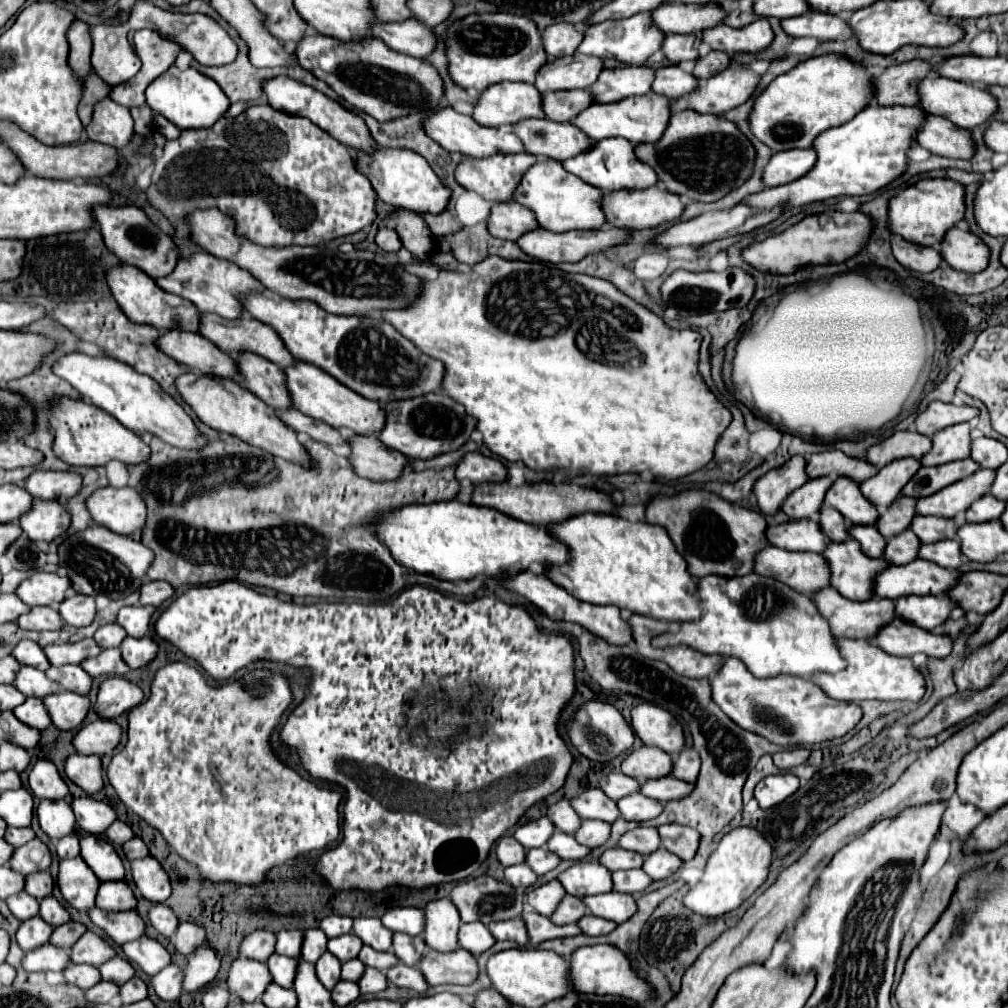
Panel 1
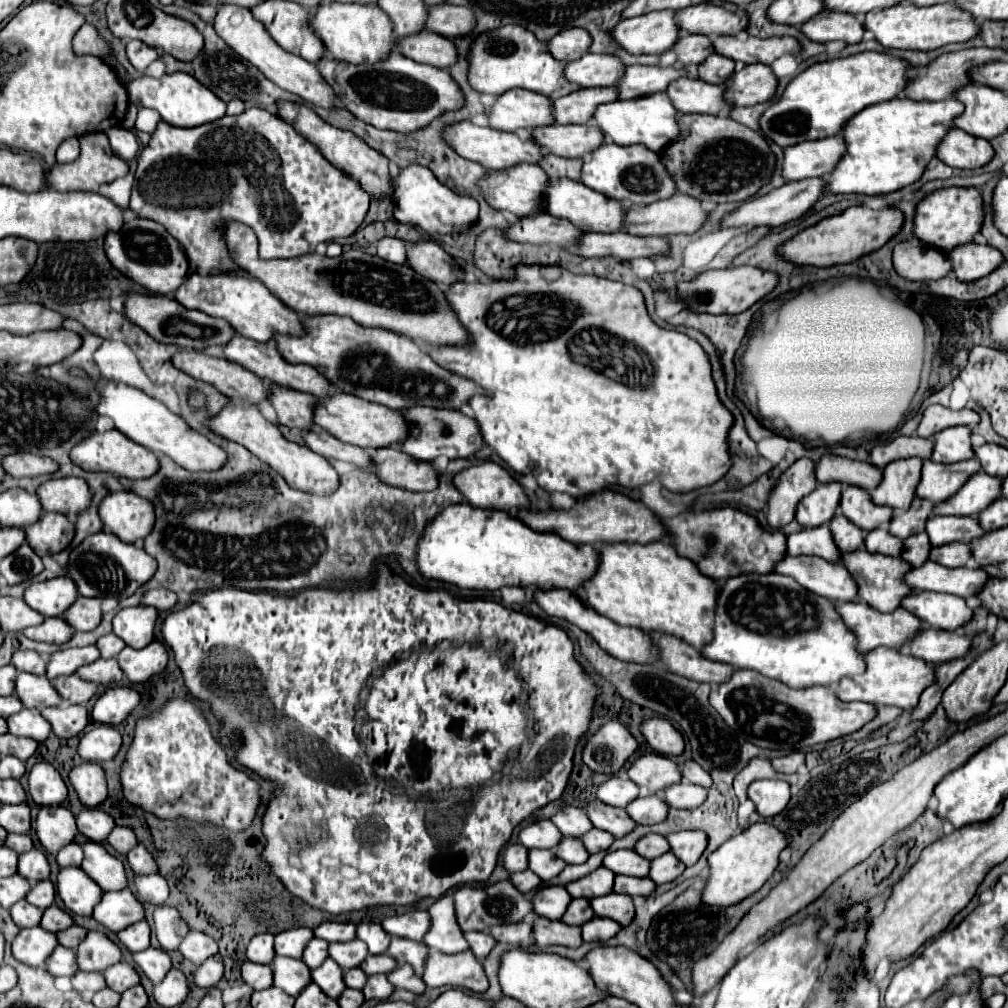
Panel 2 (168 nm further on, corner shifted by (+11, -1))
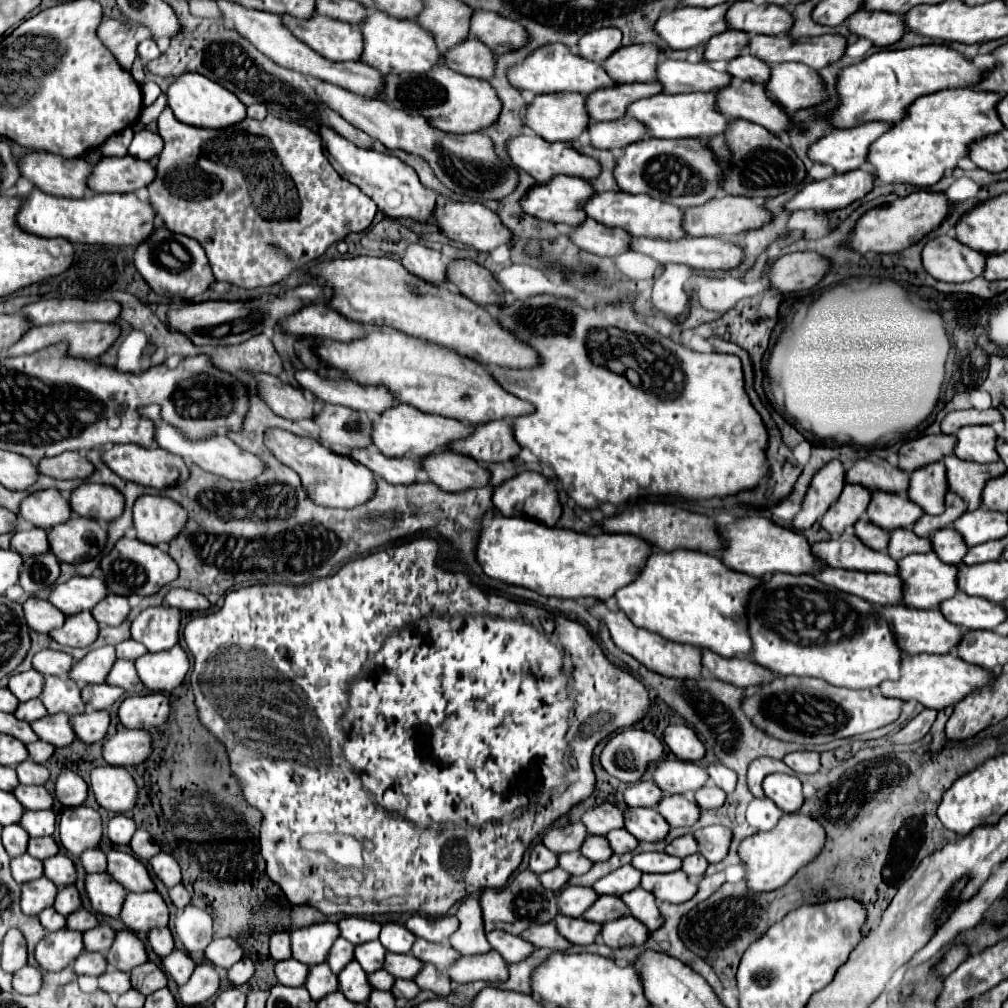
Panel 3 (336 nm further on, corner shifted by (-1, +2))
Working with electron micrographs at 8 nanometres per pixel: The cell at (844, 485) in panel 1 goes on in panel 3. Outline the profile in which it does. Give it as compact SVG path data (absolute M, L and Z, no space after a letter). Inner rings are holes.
M872 489L870 495L872 495L872 499L870 499L870 505L866 509L866 517L882 529L892 531L898 527L910 527L924 513L908 497L878 491L878 489Z

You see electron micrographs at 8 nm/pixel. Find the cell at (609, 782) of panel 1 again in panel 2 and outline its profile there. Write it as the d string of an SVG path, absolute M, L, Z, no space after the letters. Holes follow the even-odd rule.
M612 776L598 788L596 796L598 796L598 800L602 800L610 806L626 808L626 804L630 804L630 800L638 798L638 786L628 778Z

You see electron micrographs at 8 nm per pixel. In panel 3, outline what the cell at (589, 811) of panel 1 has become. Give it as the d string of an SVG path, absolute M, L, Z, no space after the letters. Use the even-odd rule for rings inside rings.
M628 807L624 811L624 827L638 841L660 841L670 831L670 825L652 807Z

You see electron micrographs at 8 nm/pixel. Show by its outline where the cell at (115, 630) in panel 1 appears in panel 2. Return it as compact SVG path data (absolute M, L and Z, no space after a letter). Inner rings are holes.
M106 634L96 642L96 646L102 652L102 658L114 658L114 656L118 656L118 652L122 652L122 648L126 644L116 634Z

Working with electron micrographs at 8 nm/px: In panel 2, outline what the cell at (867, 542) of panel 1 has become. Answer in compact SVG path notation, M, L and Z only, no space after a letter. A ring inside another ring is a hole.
M886 528L872 530L866 536L864 546L868 552L876 552L876 554L886 554L886 556L900 556L902 554L902 540L898 540L896 536L890 536L890 532Z

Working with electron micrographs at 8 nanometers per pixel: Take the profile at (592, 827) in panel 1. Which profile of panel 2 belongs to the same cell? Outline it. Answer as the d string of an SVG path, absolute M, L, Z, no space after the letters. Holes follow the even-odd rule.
M592 828L590 832L586 832L582 836L582 842L586 846L586 850L590 854L596 854L596 852L602 852L602 850L608 850L610 844L614 842L614 836L610 836L608 832L602 832L598 828Z

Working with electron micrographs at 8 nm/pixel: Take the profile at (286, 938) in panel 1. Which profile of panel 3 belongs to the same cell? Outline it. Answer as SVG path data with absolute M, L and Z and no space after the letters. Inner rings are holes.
M316 923L310 927L302 927L290 933L292 939L292 957L302 963L322 963L326 961L326 953L330 945L338 939L336 923Z

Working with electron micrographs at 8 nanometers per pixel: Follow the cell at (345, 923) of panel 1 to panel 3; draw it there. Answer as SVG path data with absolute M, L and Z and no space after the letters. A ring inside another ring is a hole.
M344 917L338 921L338 929L340 929L340 937L350 941L352 945L360 945L378 939L380 923L366 917Z

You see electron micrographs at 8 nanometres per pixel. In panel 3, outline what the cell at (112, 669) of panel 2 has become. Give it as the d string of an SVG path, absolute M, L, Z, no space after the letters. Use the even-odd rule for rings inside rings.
M116 659L114 667L110 669L110 673L108 673L108 677L106 677L106 683L108 683L108 685L122 687L128 695L140 693L140 691L144 689L144 685L140 683L140 679L138 679L138 675L136 675L134 663L132 663L132 661L126 661L126 659Z

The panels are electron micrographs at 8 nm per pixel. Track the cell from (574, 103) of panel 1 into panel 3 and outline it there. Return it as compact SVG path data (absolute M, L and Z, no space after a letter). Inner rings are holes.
M624 83L616 87L606 87L606 89L596 89L586 97L586 111L592 121L612 121L612 119L622 119L626 105L630 101L638 101L642 97L652 97L660 93L658 83Z

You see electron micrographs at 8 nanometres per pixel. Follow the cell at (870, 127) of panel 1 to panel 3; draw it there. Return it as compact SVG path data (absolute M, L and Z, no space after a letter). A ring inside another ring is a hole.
M946 89L918 97L906 107L900 121L878 137L868 151L872 177L882 183L906 183L914 187L936 185L946 169L954 169L958 159L966 157L970 141L1000 133L1002 123L994 113L998 93L978 93L976 89Z

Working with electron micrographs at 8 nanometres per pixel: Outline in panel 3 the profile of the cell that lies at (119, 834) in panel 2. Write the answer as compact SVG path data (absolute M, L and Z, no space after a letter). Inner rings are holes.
M136 829L134 837L132 837L132 841L130 841L130 849L132 849L134 855L136 855L138 859L142 859L142 861L148 861L154 853L160 851L160 847L158 847L158 845L154 843L154 839L150 837L150 833L144 831L144 829Z

